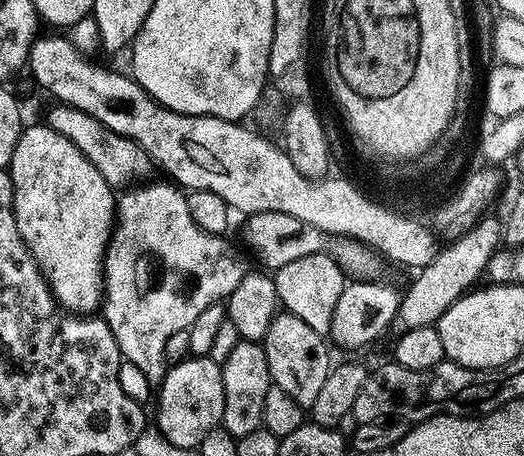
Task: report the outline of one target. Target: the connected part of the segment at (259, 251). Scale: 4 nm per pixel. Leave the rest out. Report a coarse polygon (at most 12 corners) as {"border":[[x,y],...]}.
{"border":[[281,212],[247,215],[245,244],[270,270],[325,252],[362,278],[371,251],[309,226],[282,236]]}

